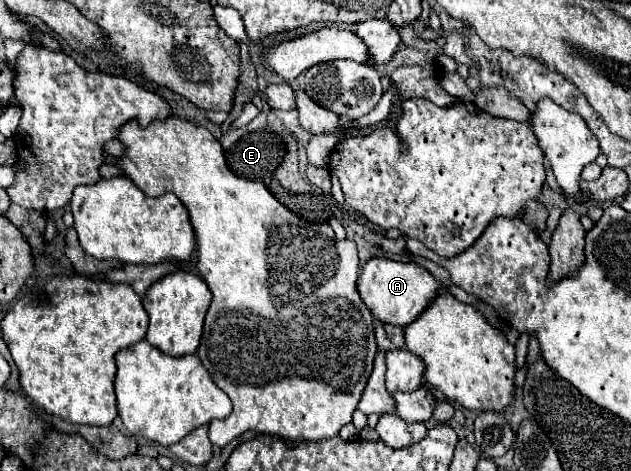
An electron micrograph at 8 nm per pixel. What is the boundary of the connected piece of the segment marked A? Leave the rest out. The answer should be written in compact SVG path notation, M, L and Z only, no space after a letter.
M372 258L362 266L362 274L358 278L358 292L372 316L384 324L408 326L414 322L438 296L438 292L448 290L446 284L436 280L426 268L414 262L394 262L388 258Z

